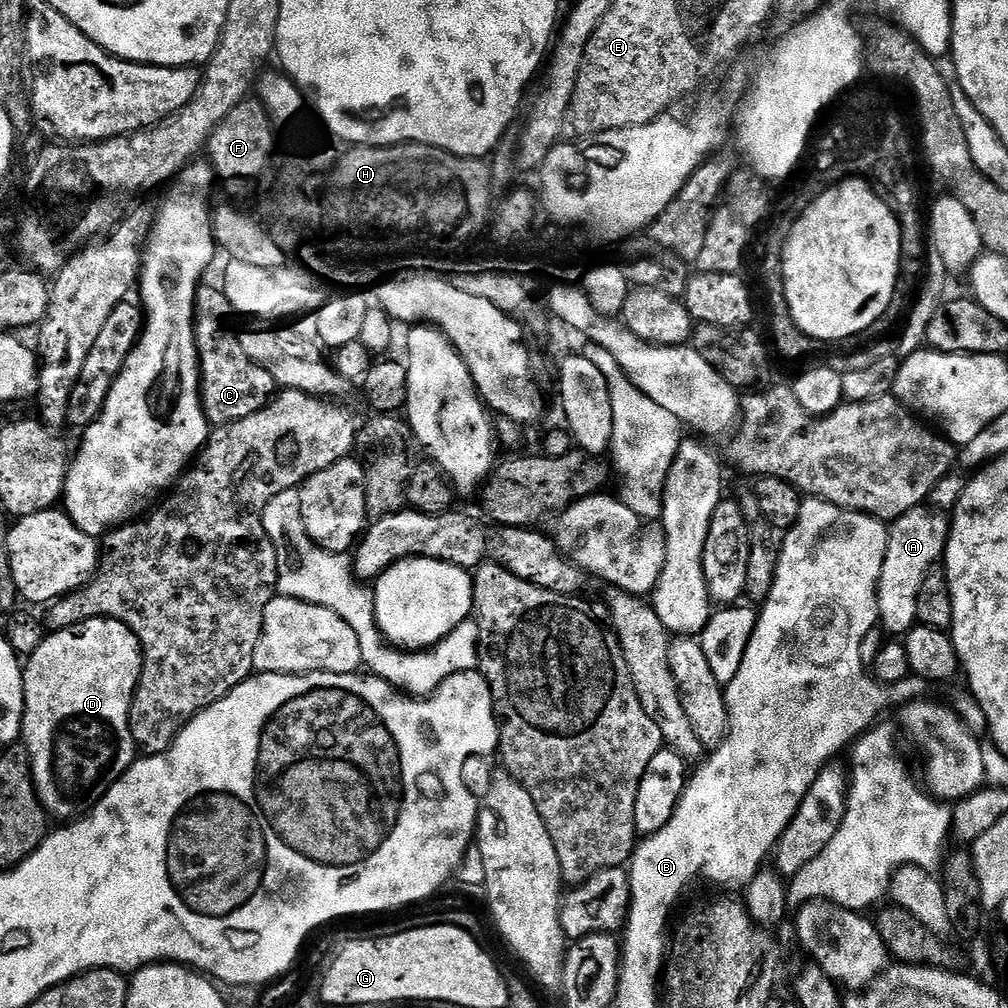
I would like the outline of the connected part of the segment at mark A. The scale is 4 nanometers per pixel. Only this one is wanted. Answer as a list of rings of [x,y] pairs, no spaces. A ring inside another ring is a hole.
[[[921,506],[902,514],[902,518],[891,521],[886,542],[886,558],[882,562],[882,574],[878,578],[878,624],[889,632],[889,637],[903,638],[918,621],[918,598],[922,586],[928,577],[928,571],[941,563],[944,547],[948,545],[948,530],[950,520],[943,512],[937,512],[928,506]]]

